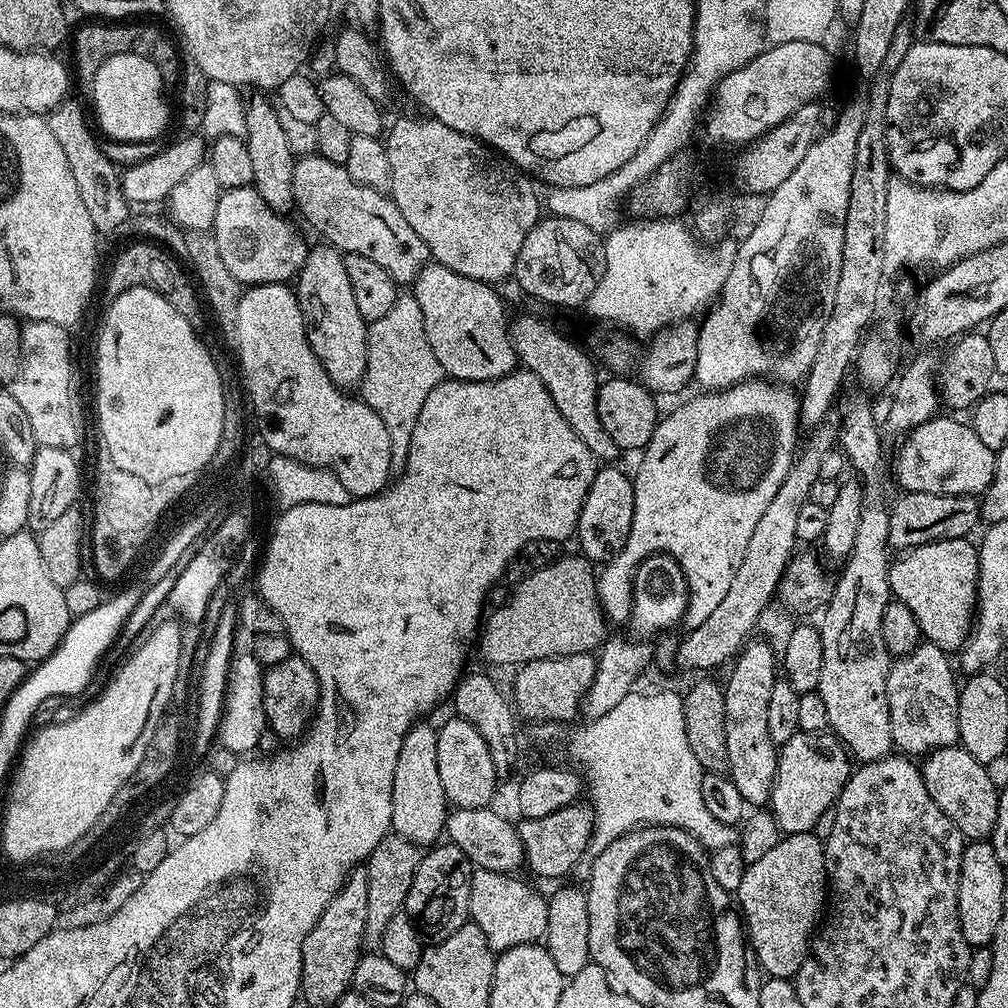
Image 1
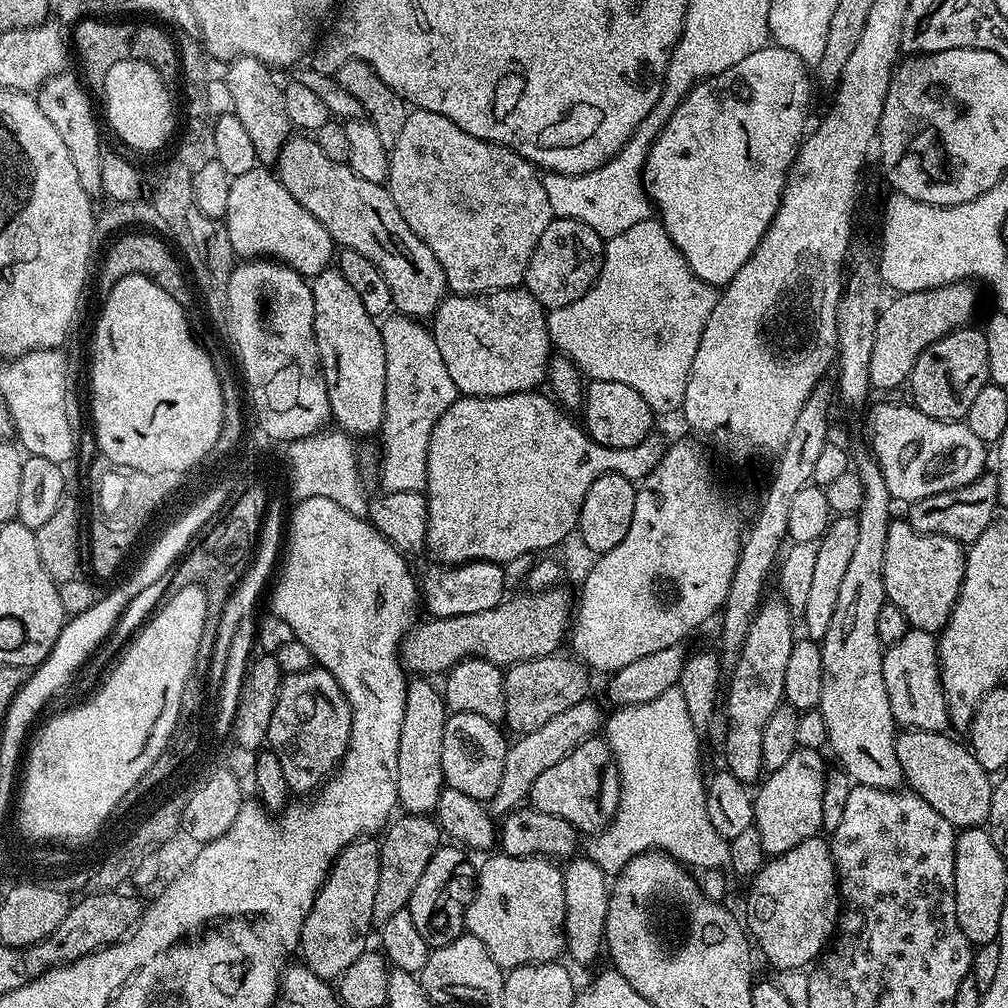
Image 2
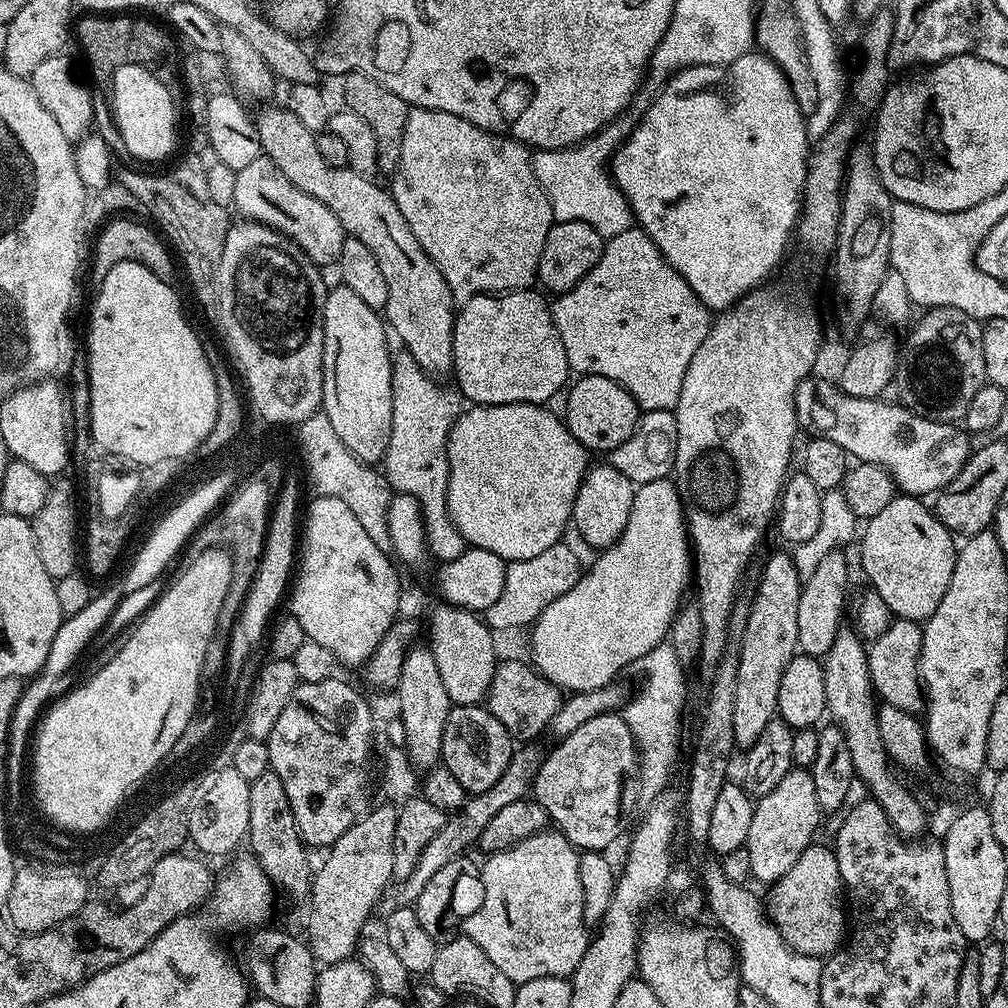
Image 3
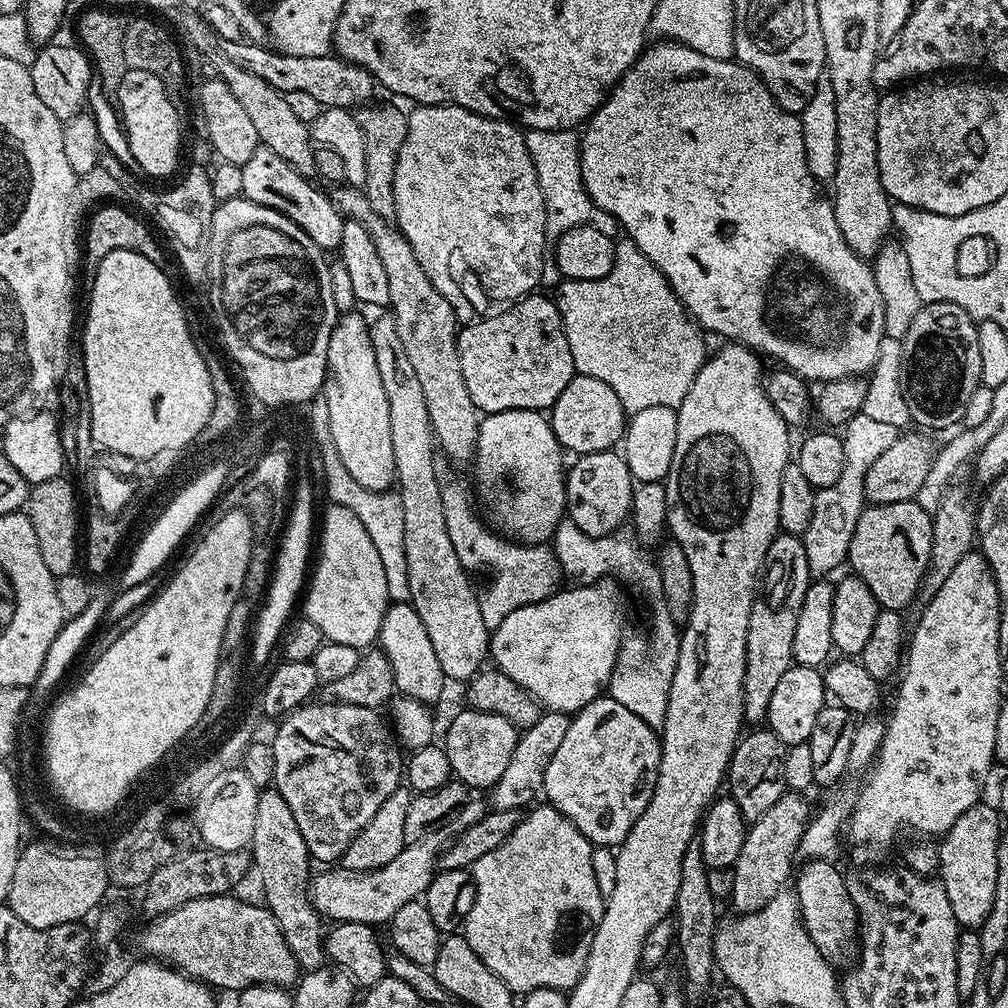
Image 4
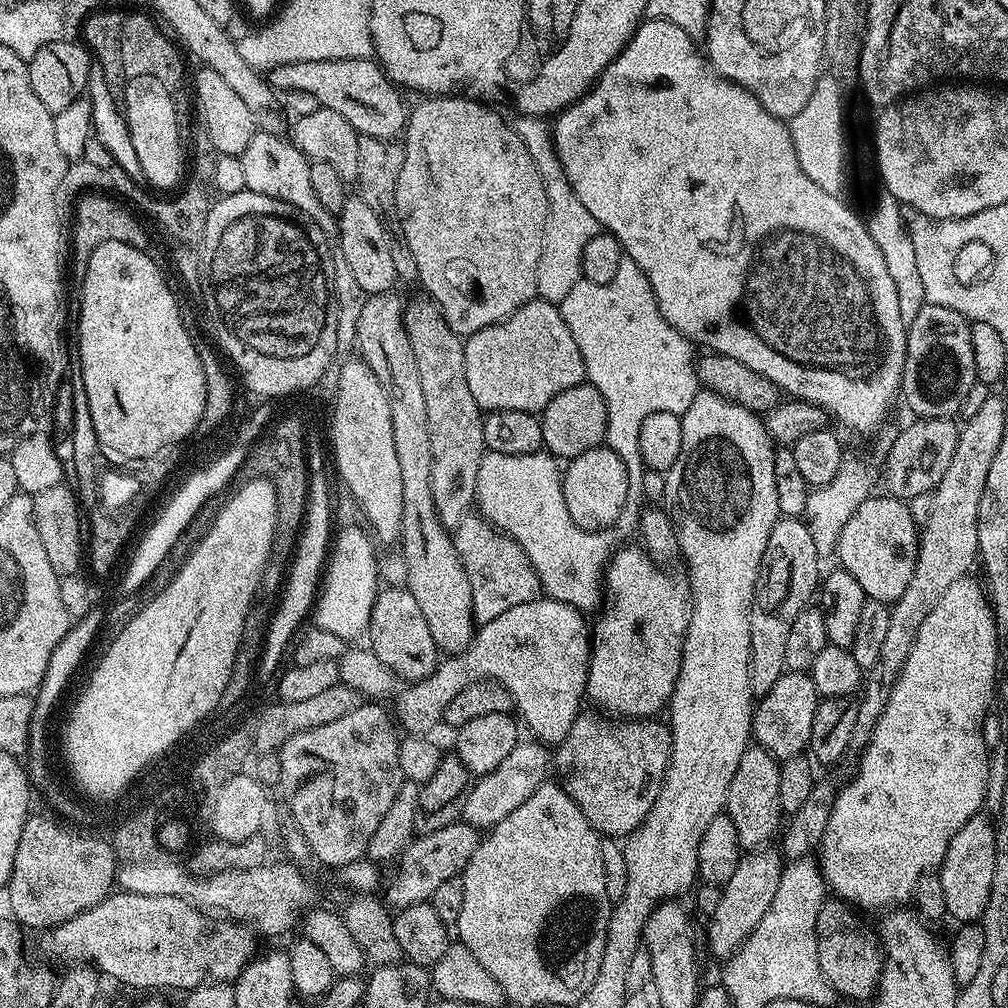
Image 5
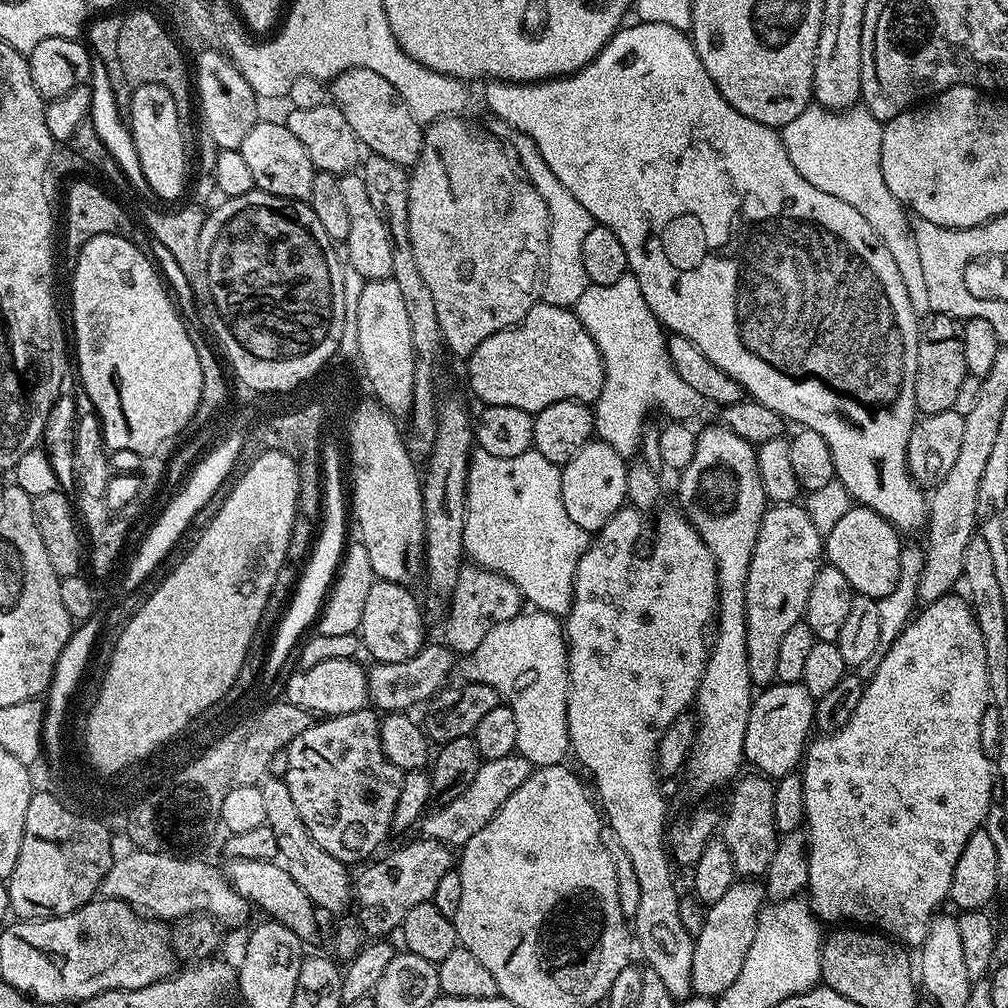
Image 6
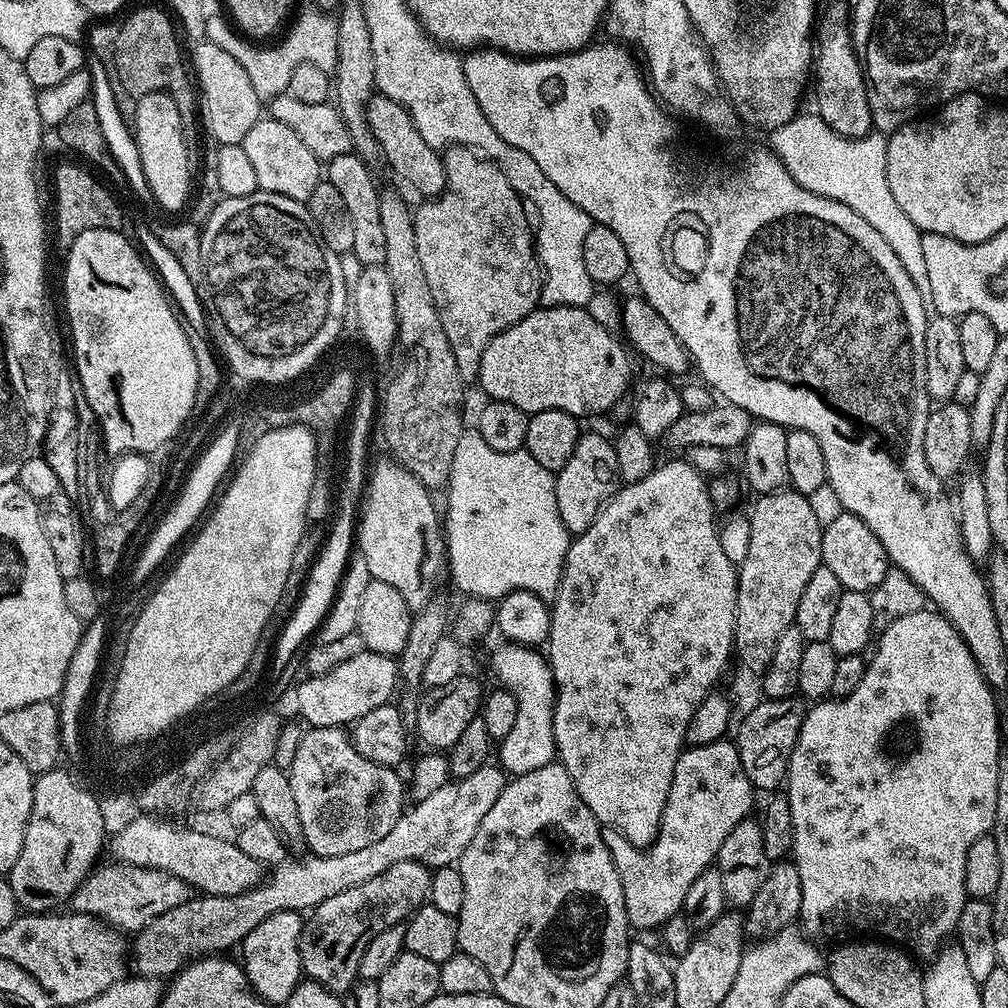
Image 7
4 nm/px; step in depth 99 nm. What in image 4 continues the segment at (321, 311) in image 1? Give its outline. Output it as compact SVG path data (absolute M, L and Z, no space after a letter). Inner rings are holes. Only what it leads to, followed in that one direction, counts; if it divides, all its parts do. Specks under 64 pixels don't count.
M356 312L345 316L343 313L337 319L326 350L328 372L324 375L322 403L330 414L333 444L342 465L367 490L387 492L397 479L394 441L390 438L390 402L386 402L382 378L378 378L378 362L374 358L369 327L369 321L364 321Z

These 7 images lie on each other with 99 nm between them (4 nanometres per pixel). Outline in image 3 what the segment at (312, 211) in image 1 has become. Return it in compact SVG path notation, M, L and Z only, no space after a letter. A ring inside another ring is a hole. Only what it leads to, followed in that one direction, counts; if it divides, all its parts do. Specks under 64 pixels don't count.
M272 106L261 107L264 109L254 116L261 153L272 160L298 190L306 190L306 194L318 198L322 206L330 206L345 233L358 238L358 242L363 242L374 258L378 258L378 266L382 266L386 287L390 290L382 310L387 327L394 336L396 331L397 338L404 343L403 351L418 362L423 372L436 378L447 377L452 371L452 331L456 321L452 291L426 250L418 246L418 238L414 238L410 226L406 226L406 218L402 218L402 210L398 210L391 191L387 187L379 188L373 177L358 174L352 168L330 166L330 162L318 154L316 133L306 130L287 106L268 107Z

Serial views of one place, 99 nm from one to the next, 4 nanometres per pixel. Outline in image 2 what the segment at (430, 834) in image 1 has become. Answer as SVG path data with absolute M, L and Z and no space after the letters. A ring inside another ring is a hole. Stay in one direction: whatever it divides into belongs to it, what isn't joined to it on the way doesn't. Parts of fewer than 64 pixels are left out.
M428 678L408 680L406 690L406 710L402 718L402 734L398 738L398 804L405 813L422 816L435 813L440 791L445 788L442 774L442 730L446 719L446 705L439 687L431 684Z

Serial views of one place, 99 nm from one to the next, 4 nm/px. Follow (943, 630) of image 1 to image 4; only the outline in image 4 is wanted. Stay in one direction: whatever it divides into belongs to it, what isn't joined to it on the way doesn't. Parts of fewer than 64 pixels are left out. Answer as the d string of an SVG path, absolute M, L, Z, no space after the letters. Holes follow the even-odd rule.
M915 500L894 502L893 504L873 504L865 507L858 518L853 538L850 540L847 567L870 586L870 594L884 610L904 610L913 599L917 599L920 585L928 572L928 563L932 557L932 517L933 513L922 510Z

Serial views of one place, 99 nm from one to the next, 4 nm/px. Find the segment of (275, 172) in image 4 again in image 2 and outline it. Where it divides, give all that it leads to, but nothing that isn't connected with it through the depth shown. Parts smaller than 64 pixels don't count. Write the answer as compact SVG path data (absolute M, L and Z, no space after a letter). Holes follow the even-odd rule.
M257 166L246 170L246 174L238 174L231 177L230 199L226 201L226 214L224 215L224 225L226 234L230 238L230 247L233 253L240 258L271 258L287 268L294 269L299 276L311 278L323 272L334 260L334 245L326 226L310 214L302 206L298 206L298 201L286 186L282 186L280 177L275 171L264 166Z

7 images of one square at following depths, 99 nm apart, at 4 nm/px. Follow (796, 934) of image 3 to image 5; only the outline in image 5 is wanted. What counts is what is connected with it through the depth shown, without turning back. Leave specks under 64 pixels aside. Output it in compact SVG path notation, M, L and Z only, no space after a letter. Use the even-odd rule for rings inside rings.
M825 899L816 923L818 966L822 966L822 974L836 991L837 997L864 1000L867 996L868 999L875 997L876 986L880 983L882 945L877 933L873 929L871 932L855 914L857 915L843 900Z

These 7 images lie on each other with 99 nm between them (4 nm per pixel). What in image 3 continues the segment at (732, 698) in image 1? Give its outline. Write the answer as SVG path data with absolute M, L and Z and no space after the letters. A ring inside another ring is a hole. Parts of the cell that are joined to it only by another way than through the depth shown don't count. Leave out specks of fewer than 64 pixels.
M776 552L764 564L760 572L760 585L756 597L751 597L749 622L739 640L737 689L734 703L735 747L747 750L758 742L766 722L777 719L778 686L782 686L782 674L798 649L798 598L802 579L791 555Z

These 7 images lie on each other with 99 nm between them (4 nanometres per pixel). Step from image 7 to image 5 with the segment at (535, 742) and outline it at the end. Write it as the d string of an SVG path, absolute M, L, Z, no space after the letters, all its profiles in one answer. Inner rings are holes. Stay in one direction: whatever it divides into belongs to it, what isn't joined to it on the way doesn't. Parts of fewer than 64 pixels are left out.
M537 598L513 606L506 614L479 625L470 646L455 654L448 654L437 663L435 670L426 678L409 683L395 697L394 716L399 727L408 734L428 734L431 728L444 719L446 706L450 706L454 694L462 694L466 686L479 680L497 680L512 695L515 711L520 711L519 719L529 728L531 735L545 746L558 746L581 715L580 703L585 703L588 684L588 653L590 651L590 624L585 613L566 602Z

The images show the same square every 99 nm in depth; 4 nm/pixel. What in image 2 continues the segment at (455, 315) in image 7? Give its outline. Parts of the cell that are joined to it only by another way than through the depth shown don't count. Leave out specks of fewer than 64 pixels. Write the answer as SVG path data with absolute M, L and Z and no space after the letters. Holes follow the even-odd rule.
M421 108L409 111L406 122L402 126L402 134L398 134L398 142L394 142L390 150L386 187L394 198L394 206L398 206L402 218L406 218L406 226L410 226L410 230L414 230L414 234L418 234L418 238L422 238L422 242L426 242L426 246L434 250L434 258L438 258L442 266L448 288L461 296L475 296L481 292L497 292L503 288L521 287L526 270L530 266L530 258L534 254L534 246L538 246L538 238L542 238L546 226L550 226L550 222L554 219L550 210L550 198L546 198L544 176L535 164L531 164L526 158L522 158L506 146L491 144L488 140L474 138L474 134L466 134L462 126L454 126L454 122L450 122L450 118L442 114L434 114L430 110Z

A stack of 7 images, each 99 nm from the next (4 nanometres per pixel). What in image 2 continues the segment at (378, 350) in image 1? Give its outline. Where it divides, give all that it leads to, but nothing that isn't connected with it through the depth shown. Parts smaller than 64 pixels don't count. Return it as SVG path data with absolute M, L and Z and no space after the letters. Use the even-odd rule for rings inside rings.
M389 315L380 324L380 337L386 356L386 398L378 433L380 488L385 493L423 493L428 486L426 458L432 431L440 415L458 399L454 378L450 378L446 362L442 362L431 331L421 321L411 316Z

